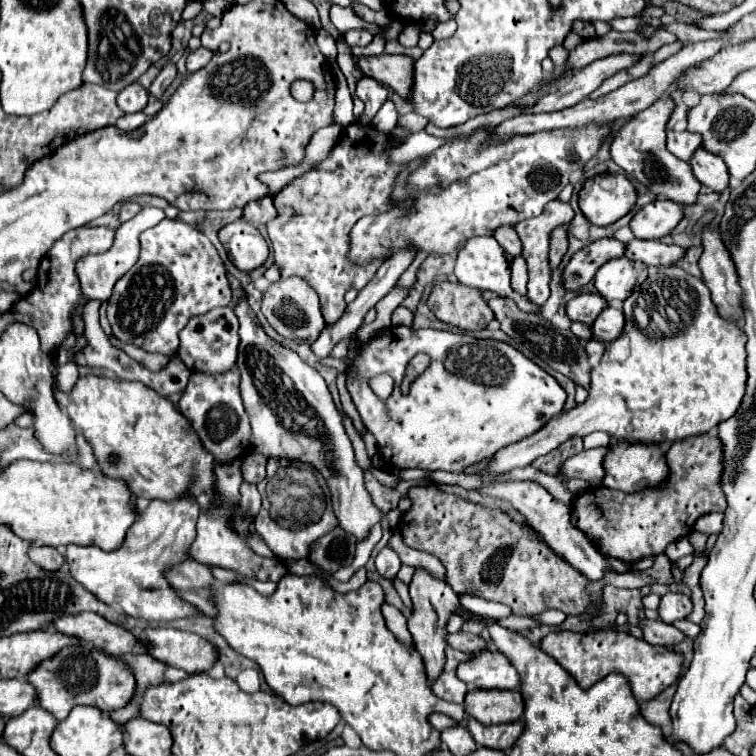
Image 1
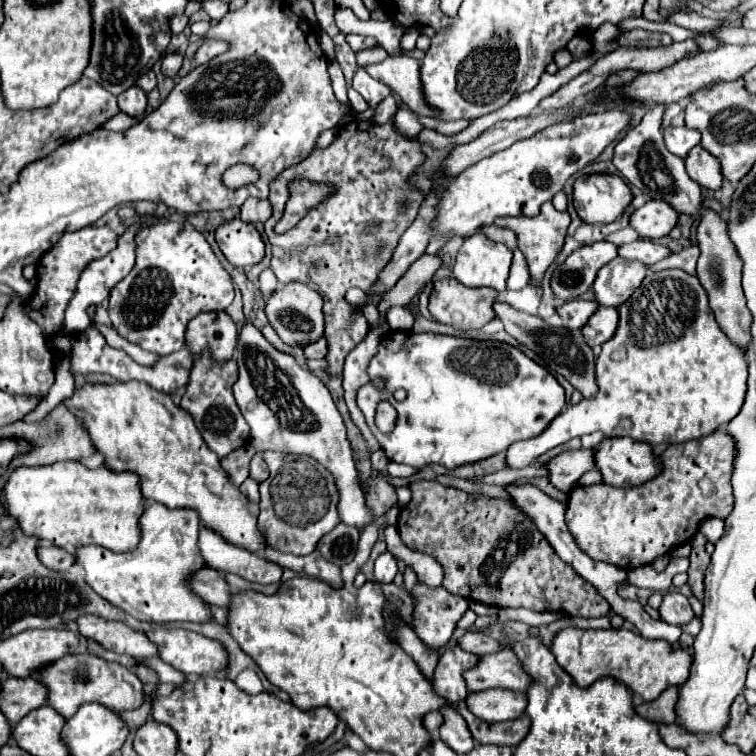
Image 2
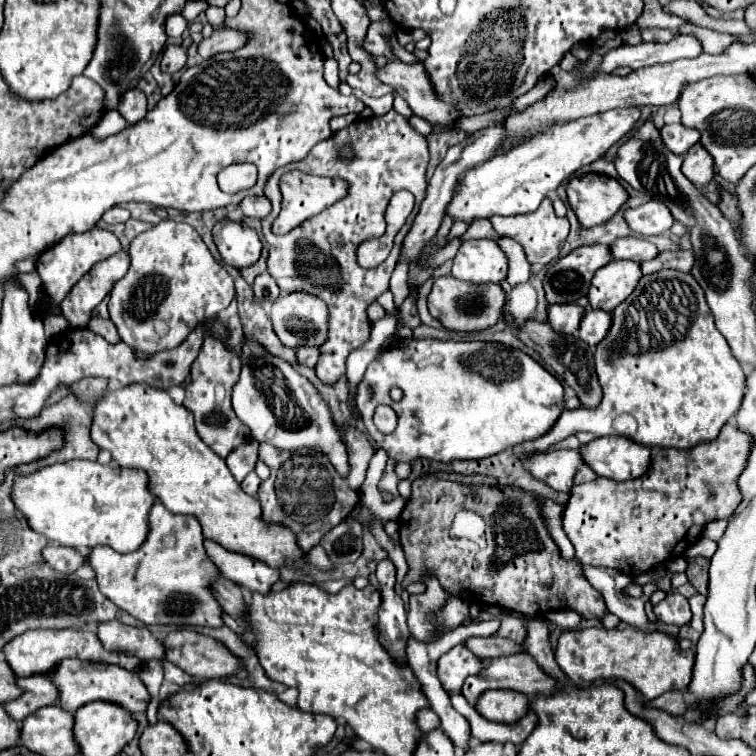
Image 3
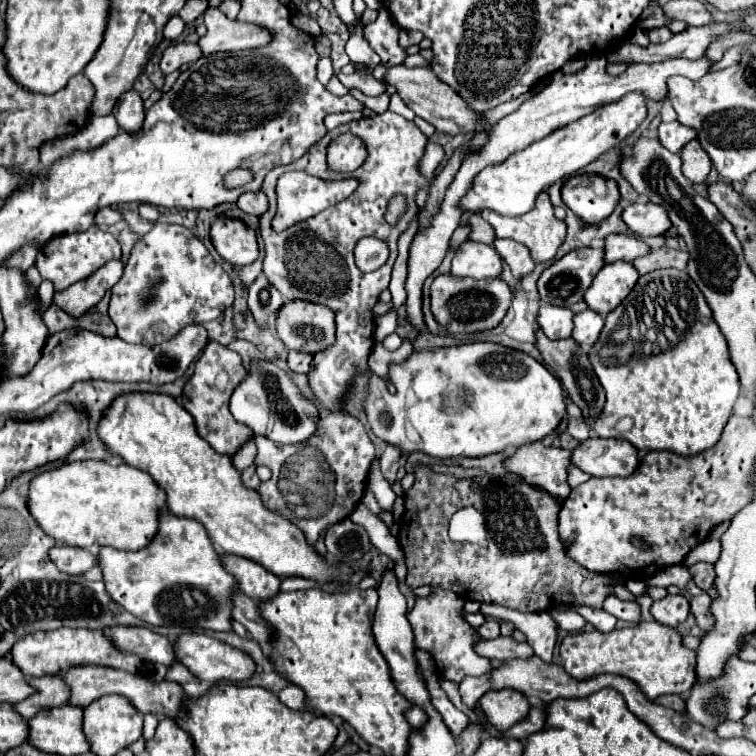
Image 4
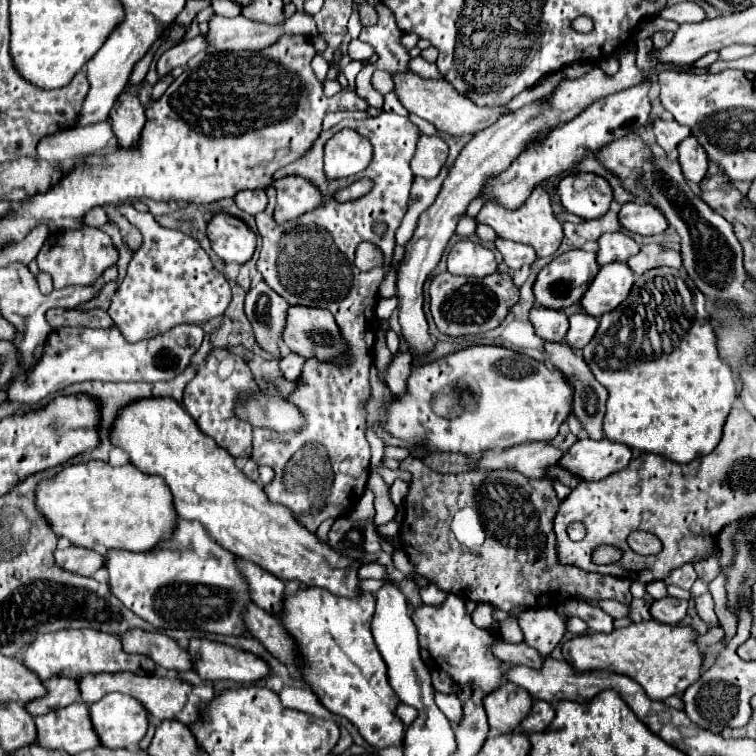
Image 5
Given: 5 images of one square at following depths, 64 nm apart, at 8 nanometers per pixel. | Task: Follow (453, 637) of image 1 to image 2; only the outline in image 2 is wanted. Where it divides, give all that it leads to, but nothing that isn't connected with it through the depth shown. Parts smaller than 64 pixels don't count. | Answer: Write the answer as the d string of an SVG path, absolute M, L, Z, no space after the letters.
M466 632L460 640L458 646L464 648L466 652L476 654L478 658L486 656L486 654L494 654L504 650L504 644L500 640L492 640L490 636L486 636L484 632Z

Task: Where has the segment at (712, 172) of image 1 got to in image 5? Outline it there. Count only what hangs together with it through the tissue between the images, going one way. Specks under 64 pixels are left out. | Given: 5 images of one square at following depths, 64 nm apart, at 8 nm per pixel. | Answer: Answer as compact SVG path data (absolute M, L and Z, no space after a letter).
M688 136L688 140L678 144L678 154L680 154L678 162L680 162L684 178L692 182L700 182L706 176L708 154L698 144L698 140L694 136Z

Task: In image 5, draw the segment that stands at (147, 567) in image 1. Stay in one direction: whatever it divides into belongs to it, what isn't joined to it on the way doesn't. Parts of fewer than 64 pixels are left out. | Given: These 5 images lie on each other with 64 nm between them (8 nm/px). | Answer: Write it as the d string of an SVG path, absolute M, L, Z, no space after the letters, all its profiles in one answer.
M178 520L172 540L162 542L150 552L130 552L116 550L106 556L106 570L110 574L110 588L120 602L136 612L140 618L148 620L154 628L180 628L180 630L200 630L226 636L244 636L246 624L244 614L250 598L250 588L244 574L236 566L236 556L222 546L218 546L200 524L188 524L188 520Z

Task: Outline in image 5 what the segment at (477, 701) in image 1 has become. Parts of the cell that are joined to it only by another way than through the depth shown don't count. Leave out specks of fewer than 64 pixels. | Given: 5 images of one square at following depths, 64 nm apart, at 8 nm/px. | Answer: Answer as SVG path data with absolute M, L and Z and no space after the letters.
M504 682L498 690L484 698L490 728L498 734L512 732L528 716L532 708L532 696L514 682Z

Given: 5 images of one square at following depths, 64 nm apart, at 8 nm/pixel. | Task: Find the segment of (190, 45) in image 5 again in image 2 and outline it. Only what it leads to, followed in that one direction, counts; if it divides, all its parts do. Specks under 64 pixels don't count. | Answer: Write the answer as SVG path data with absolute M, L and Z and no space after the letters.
M170 52L162 60L162 74L164 76L176 76L180 66L182 66L182 56L176 54L176 52Z

